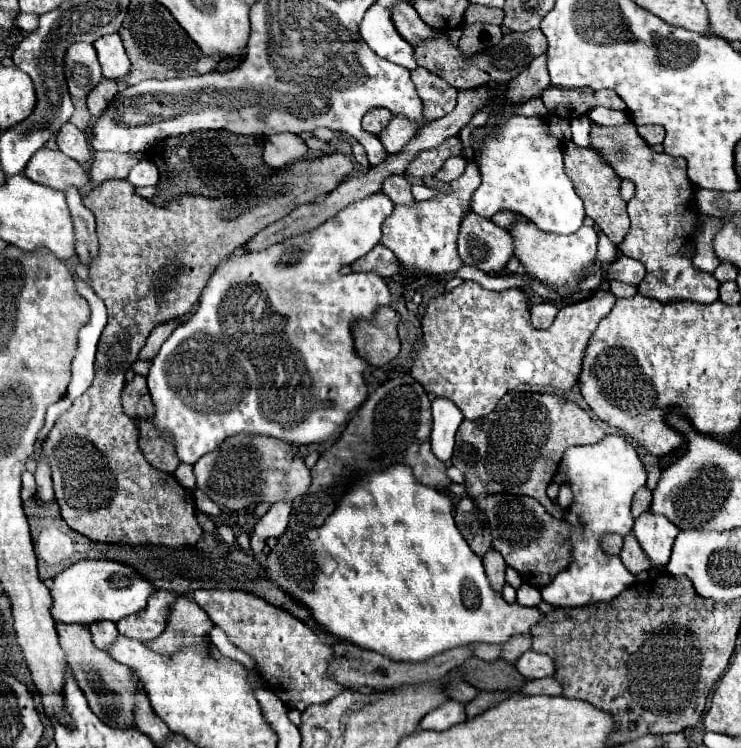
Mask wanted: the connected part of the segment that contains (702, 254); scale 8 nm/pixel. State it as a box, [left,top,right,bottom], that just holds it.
[692,217,724,273]

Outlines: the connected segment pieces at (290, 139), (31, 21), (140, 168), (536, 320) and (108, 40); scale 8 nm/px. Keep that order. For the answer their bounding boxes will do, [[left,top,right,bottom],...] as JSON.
[[264,133,308,169],[16,13,38,33],[128,159,158,187],[530,301,558,329],[94,35,130,79]]

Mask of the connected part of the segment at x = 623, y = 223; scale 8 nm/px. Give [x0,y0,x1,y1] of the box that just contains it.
[564,141,630,243]

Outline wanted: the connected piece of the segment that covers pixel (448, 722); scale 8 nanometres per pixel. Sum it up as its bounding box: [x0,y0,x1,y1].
[420,699,466,731]

